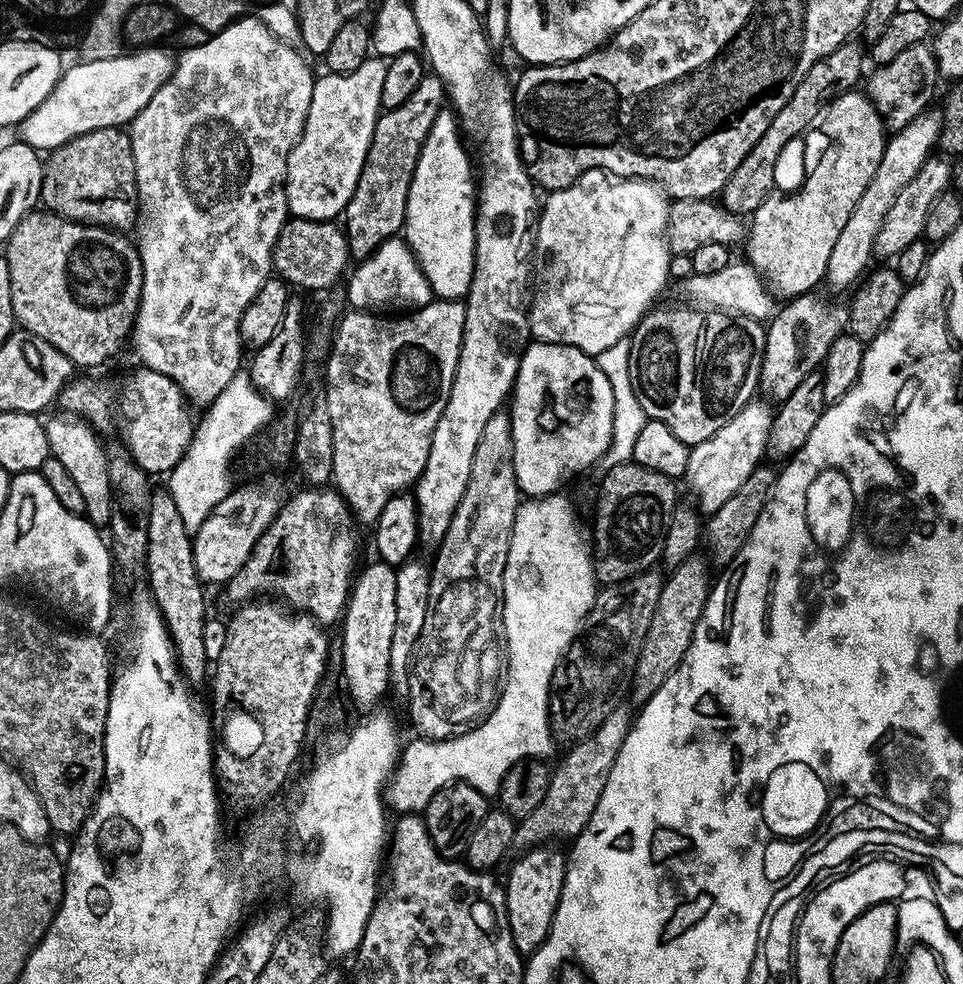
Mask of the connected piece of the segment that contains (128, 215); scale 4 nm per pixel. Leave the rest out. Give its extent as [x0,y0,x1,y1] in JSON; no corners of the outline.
[40,127,140,230]

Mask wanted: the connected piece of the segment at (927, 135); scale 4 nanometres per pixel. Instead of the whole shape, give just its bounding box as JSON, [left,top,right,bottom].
[826,111,942,293]

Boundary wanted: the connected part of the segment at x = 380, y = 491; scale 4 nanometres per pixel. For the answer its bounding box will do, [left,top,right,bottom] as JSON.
[322,299,464,525]

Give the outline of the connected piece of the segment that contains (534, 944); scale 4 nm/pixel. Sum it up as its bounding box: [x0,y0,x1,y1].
[504,846,566,958]

